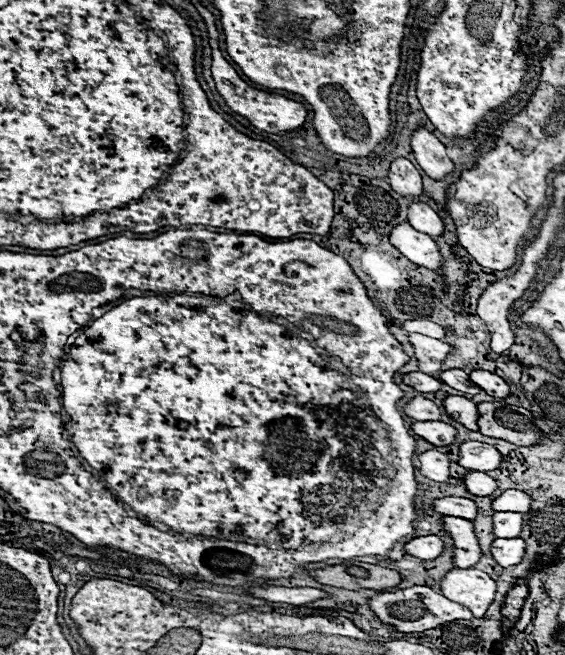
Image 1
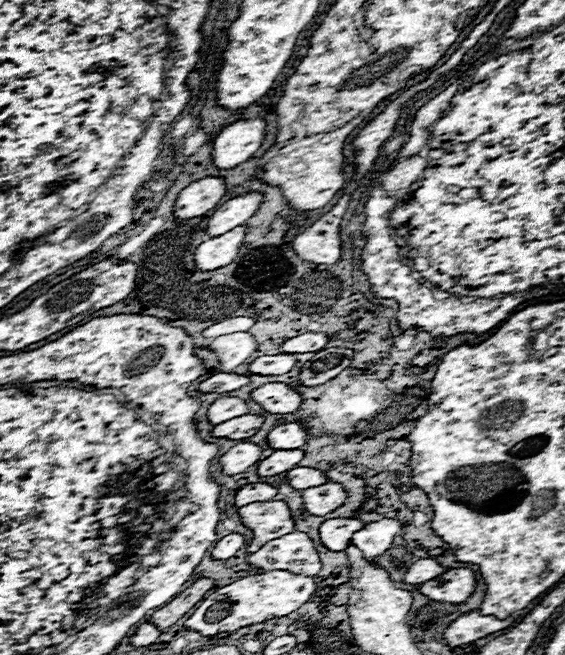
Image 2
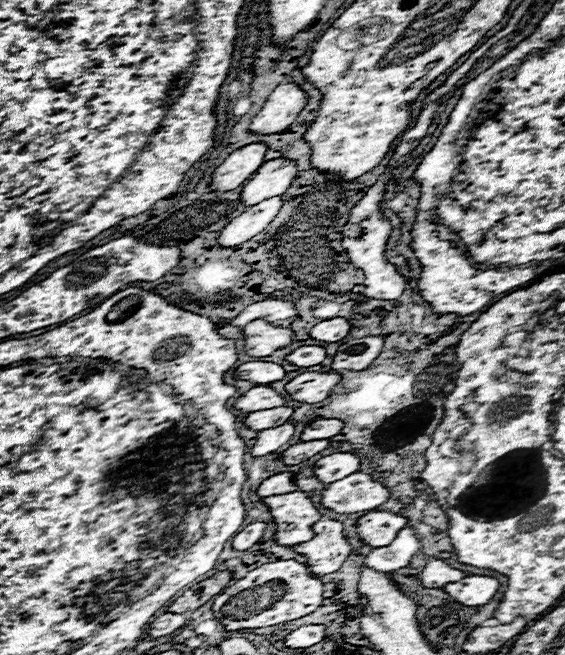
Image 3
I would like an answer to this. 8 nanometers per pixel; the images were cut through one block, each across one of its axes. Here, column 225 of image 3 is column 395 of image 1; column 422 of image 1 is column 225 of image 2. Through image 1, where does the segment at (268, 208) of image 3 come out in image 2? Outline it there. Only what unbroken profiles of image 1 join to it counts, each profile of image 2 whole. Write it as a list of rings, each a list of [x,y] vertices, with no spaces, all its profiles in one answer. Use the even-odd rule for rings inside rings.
[[[238,226],[238,228],[234,228],[222,236],[204,240],[194,250],[196,268],[202,272],[210,272],[210,270],[218,270],[218,268],[232,264],[236,254],[238,254],[238,248],[244,240],[244,232],[246,232],[246,228]]]

